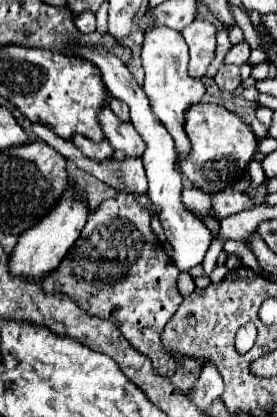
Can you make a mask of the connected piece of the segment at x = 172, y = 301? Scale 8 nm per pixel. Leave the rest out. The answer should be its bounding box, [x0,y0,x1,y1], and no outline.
[42,194,182,378]

